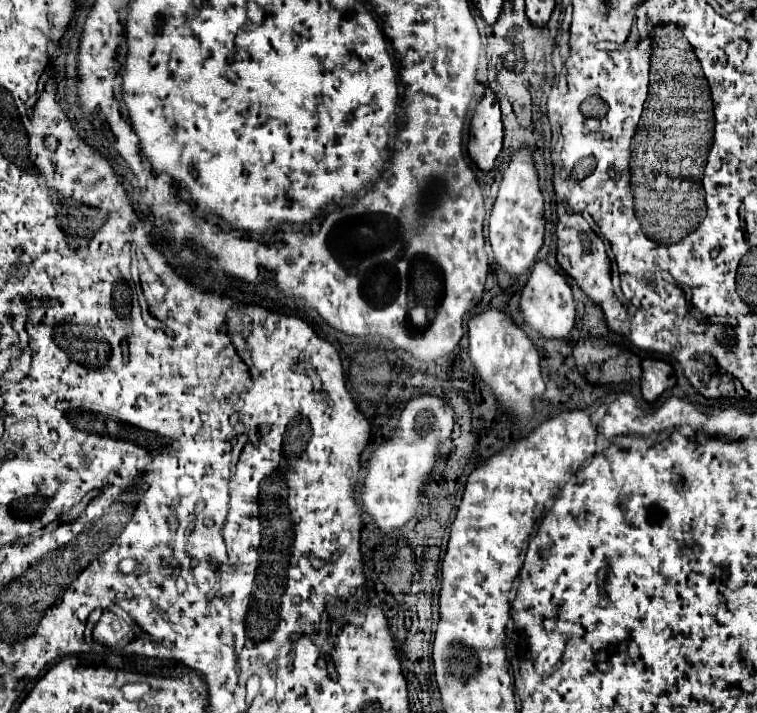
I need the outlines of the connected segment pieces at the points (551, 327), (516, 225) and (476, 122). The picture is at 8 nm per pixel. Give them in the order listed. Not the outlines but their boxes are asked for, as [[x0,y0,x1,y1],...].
[[520,261,574,339],[488,147,545,277],[468,87,502,171]]

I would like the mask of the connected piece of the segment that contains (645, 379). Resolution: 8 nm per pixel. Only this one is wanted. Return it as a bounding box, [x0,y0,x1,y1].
[642,359,674,403]

